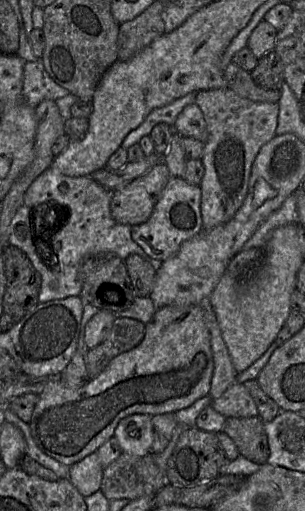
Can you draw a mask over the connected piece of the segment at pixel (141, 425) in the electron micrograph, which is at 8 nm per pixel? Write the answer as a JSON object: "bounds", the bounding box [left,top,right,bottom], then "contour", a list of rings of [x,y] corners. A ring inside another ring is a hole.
{"bounds":[114,414,154,456],"contour":[[[132,414],[123,418],[114,431],[122,452],[144,456],[151,452],[154,439],[152,416]]]}

